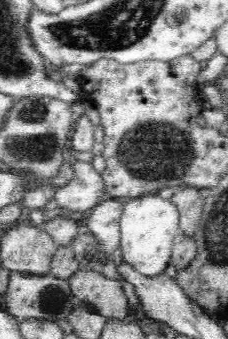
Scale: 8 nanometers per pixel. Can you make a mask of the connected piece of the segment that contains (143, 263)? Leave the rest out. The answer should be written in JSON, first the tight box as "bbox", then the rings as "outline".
{"bbox":[119,193,180,274],"outline":[[[159,193],[141,194],[124,199],[124,208],[119,216],[119,244],[122,259],[145,274],[163,272],[170,259],[172,239],[180,230],[179,210],[173,200]]]}

